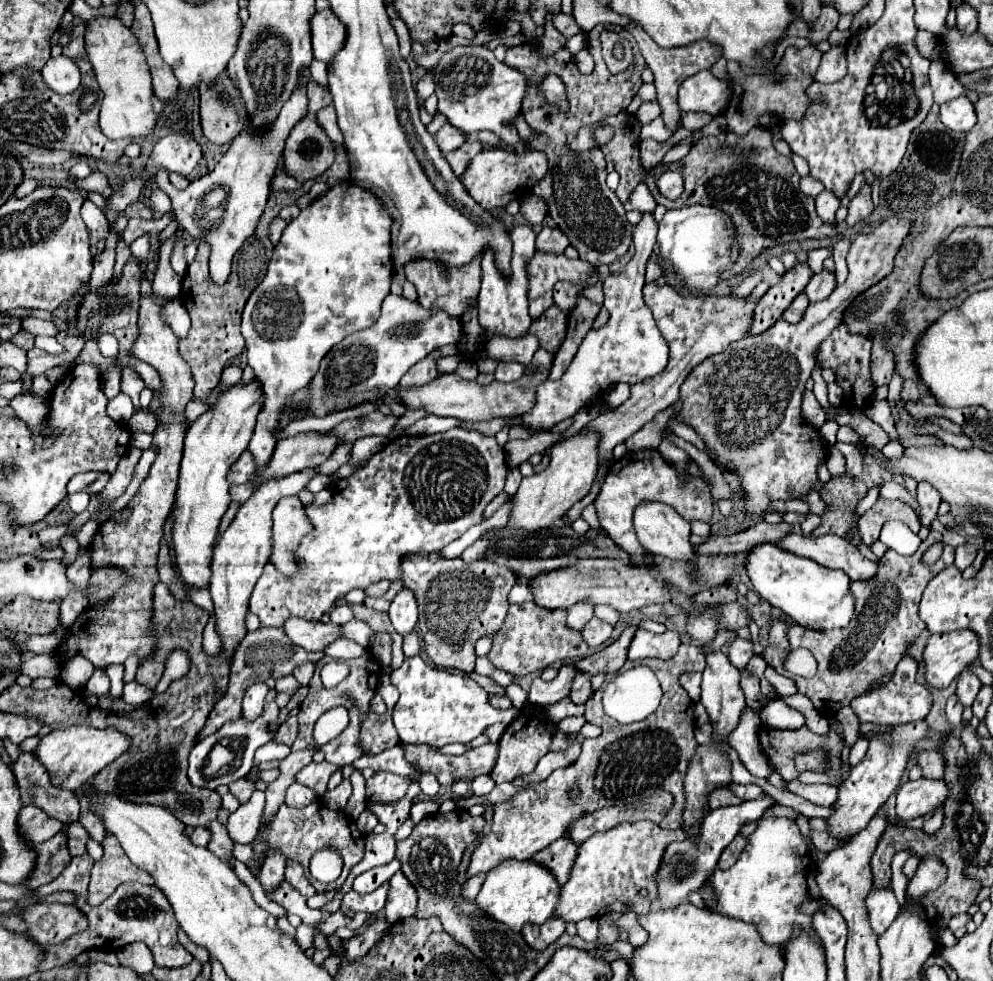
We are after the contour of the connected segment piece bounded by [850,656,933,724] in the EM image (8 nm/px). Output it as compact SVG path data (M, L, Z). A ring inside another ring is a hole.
M902 658L900 666L896 668L896 674L892 676L890 682L866 690L860 696L856 696L850 706L856 712L860 724L896 724L896 722L912 722L912 720L920 720L926 718L926 714L930 712L933 698L928 686L920 684L916 680L916 660L914 658Z

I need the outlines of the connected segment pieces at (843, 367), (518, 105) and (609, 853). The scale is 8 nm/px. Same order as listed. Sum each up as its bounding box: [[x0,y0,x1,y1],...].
[[818,322,876,410],[434,46,528,150],[556,822,688,922]]

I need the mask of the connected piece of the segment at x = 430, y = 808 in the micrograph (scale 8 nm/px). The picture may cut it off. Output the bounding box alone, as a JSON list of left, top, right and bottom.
[410,800,438,824]

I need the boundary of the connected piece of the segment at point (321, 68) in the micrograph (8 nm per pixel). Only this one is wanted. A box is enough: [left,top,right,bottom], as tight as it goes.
[310,60,328,88]

